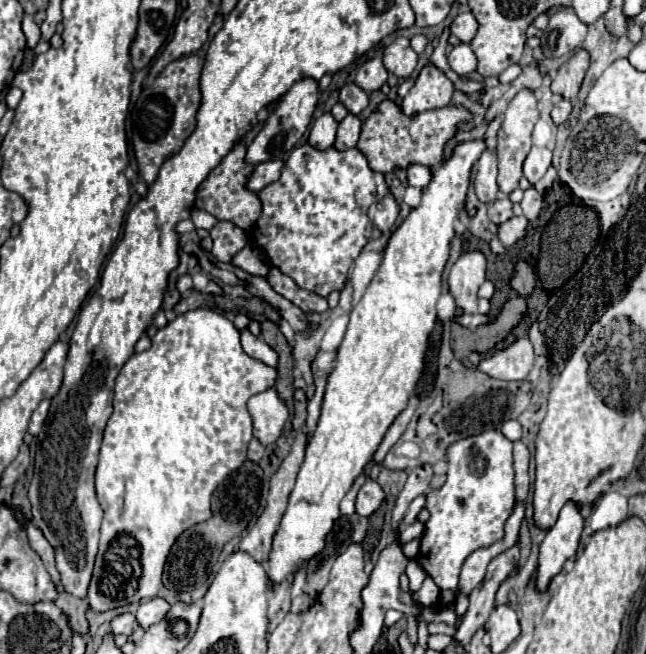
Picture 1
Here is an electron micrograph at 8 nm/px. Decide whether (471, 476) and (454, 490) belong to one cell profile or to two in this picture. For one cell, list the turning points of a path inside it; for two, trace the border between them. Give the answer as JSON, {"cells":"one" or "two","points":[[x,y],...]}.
{"cells":"one","points":[[459,494]]}

